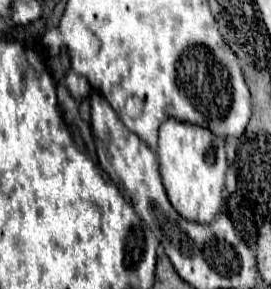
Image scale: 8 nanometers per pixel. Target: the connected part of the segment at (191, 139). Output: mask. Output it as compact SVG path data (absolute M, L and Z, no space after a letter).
M166 119L158 133L158 163L172 207L184 219L210 223L222 207L222 189L228 167L224 139L216 137L214 145L214 135L210 129L186 121Z

